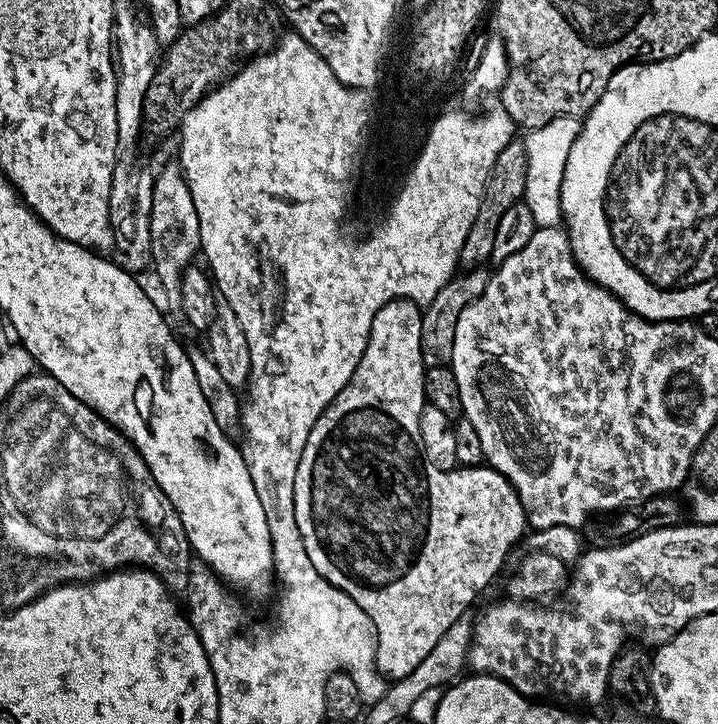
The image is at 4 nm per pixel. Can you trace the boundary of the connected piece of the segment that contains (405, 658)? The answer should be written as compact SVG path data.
M407 298L386 302L386 306L382 306L382 310L378 310L378 314L374 314L374 322L370 326L370 338L366 342L366 350L362 354L362 358L358 362L354 374L350 378L350 382L346 382L344 389L330 402L330 406L320 415L318 422L314 422L314 426L310 430L310 438L306 438L306 446L302 450L302 458L298 462L298 474L294 474L294 518L298 522L298 534L302 534L302 546L306 546L306 554L310 554L310 562L314 562L314 570L318 570L318 574L322 574L322 578L329 580L338 590L342 590L347 596L354 598L354 602L358 602L358 606L362 606L362 610L366 610L366 614L372 619L372 624L376 627L376 671L382 673L382 675L392 682L402 679L404 675L408 675L415 670L415 667L418 666L418 664L430 654L430 650L434 649L434 646L437 645L438 640L442 638L442 634L444 634L446 630L449 630L450 626L453 626L454 622L458 621L460 616L465 615L465 613L469 611L467 608L475 602L476 595L478 595L479 592L499 574L500 567L503 566L504 559L508 556L508 551L510 551L520 539L520 543L525 539L526 531L524 532L524 528L527 529L529 527L528 515L524 512L524 507L518 498L516 488L507 478L505 478L505 476L503 476L503 474L496 471L495 468L491 466L477 466L475 468L457 466L451 468L449 472L447 472L446 470L438 470L438 466L430 466L426 463L424 450L420 446L422 434L418 430L418 418L422 414L422 410L426 403L424 399L425 371L424 359L422 358L421 305L415 304L414 301Z

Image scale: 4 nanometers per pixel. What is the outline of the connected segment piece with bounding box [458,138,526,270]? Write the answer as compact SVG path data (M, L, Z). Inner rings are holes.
M513 138L504 147L502 154L494 158L494 166L486 178L484 193L478 206L478 214L474 218L474 226L470 226L470 234L466 234L466 242L462 242L462 250L458 261L461 269L478 268L487 265L494 254L494 238L498 235L498 222L502 222L506 210L510 206L521 203L526 190L526 146L523 139Z

